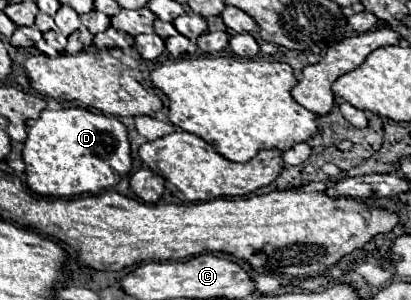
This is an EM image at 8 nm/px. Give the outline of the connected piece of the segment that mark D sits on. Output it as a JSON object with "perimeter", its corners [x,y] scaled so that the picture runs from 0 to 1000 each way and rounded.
{"perimeter":[[[109,360],[90,400],[66,400],[56,540],[66,620],[85,647],[129,660],[241,647],[241,633],[280,620],[319,567],[309,427],[280,387],[207,360]]]}

